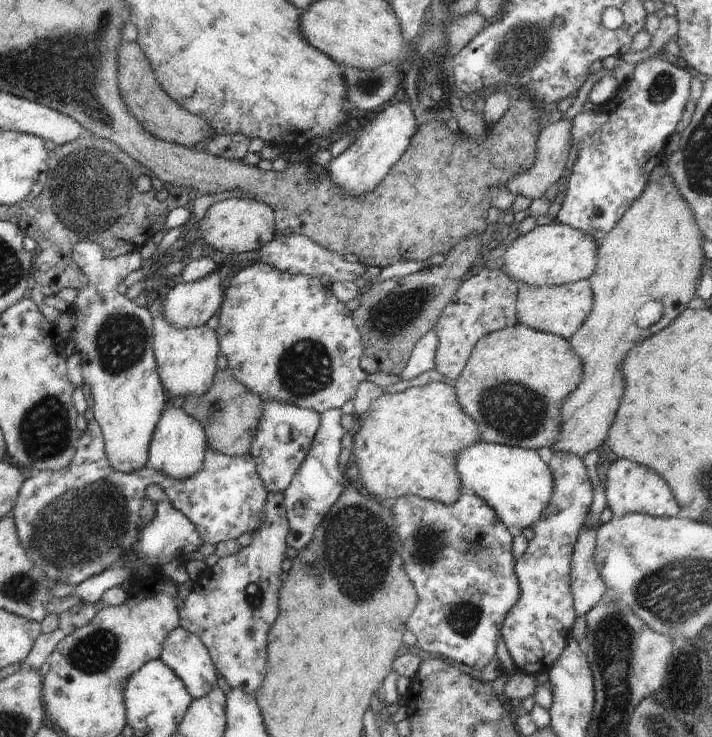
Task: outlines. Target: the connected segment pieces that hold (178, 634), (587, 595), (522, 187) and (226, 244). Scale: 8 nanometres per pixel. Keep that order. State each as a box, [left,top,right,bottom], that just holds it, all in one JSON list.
[[160,626,218,699],[571,519,608,617],[506,118,572,200],[198,198,277,256]]

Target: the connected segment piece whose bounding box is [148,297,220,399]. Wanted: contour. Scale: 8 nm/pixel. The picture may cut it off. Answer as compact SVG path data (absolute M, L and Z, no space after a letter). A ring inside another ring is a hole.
M155 297L148 310L153 316L153 349L157 371L165 392L170 392L177 399L207 394L217 373L216 358L220 352L215 330L206 325L189 329L173 327L163 318L163 304Z

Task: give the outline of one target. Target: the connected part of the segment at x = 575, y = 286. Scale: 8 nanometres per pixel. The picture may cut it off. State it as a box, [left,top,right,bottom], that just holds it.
[515,279,593,341]

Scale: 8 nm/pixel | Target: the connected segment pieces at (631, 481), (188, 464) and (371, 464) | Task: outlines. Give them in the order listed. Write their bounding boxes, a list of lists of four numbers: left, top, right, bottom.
[[605,459,681,517],[148,404,207,480],[352,381,482,506]]

